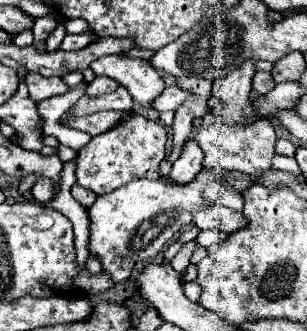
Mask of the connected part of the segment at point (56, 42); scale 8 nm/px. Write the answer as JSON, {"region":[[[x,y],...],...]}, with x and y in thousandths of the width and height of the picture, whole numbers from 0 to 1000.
{"region":[[[192,63],[186,88],[179,88],[179,94],[160,106],[160,118],[147,124],[153,154],[179,154],[179,148],[192,148],[192,136],[199,136],[205,112],[212,112],[212,82],[205,82],[205,63]]]}

